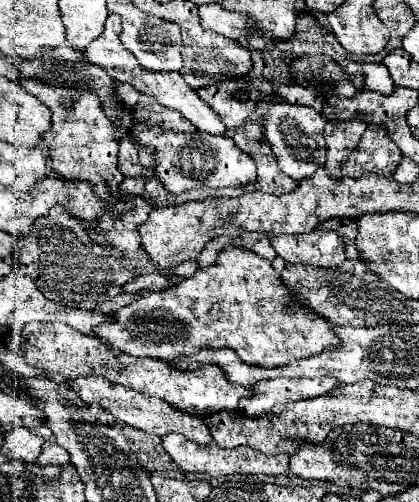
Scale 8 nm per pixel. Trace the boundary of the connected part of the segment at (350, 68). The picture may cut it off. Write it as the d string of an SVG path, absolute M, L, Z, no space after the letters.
M339 57L337 61L343 65L343 69L347 69L347 73L365 75L363 89L373 89L373 91L379 91L379 93L393 93L395 83L391 81L389 71L383 63L357 63L357 61L343 59L343 57Z

